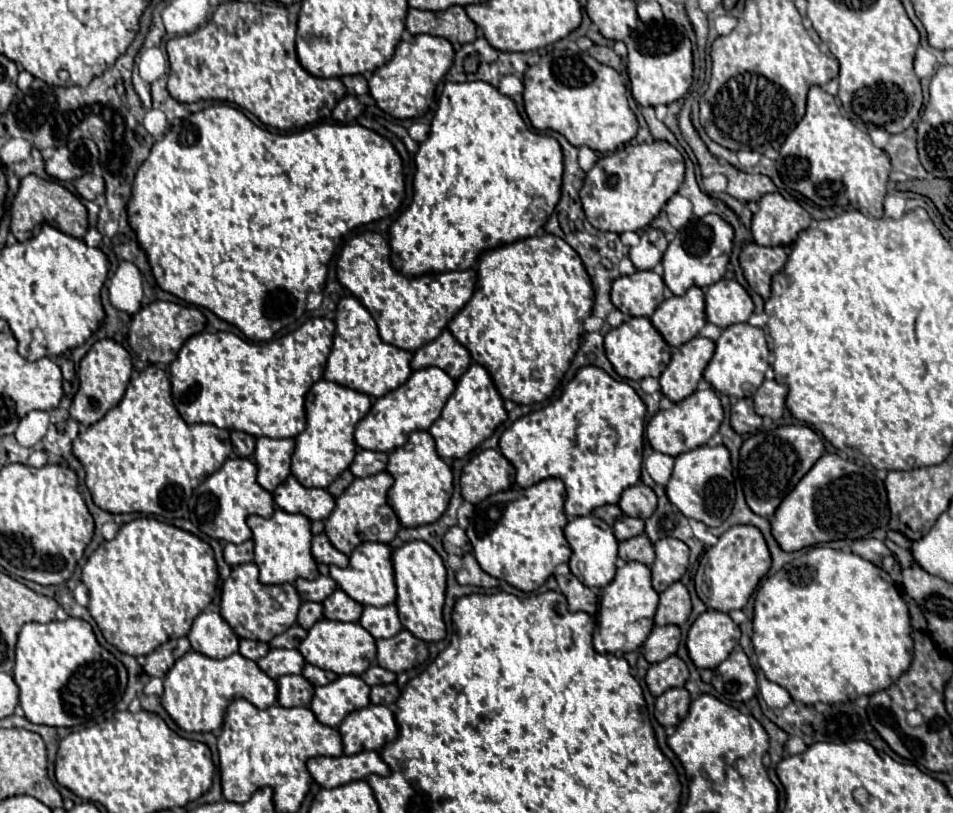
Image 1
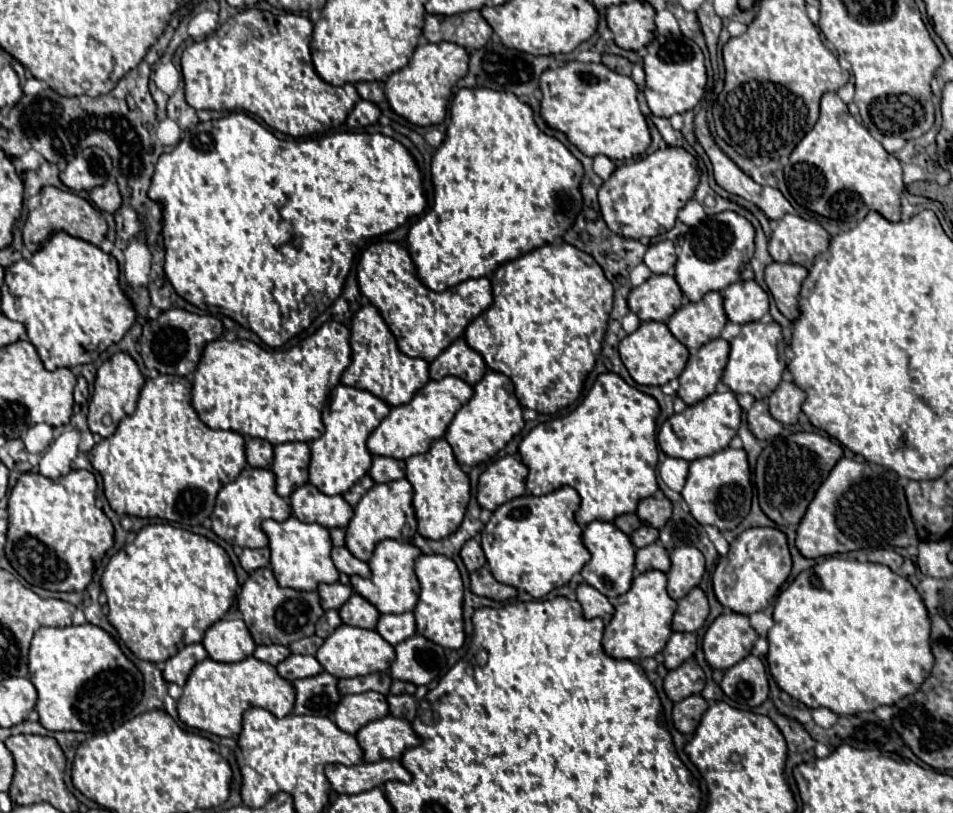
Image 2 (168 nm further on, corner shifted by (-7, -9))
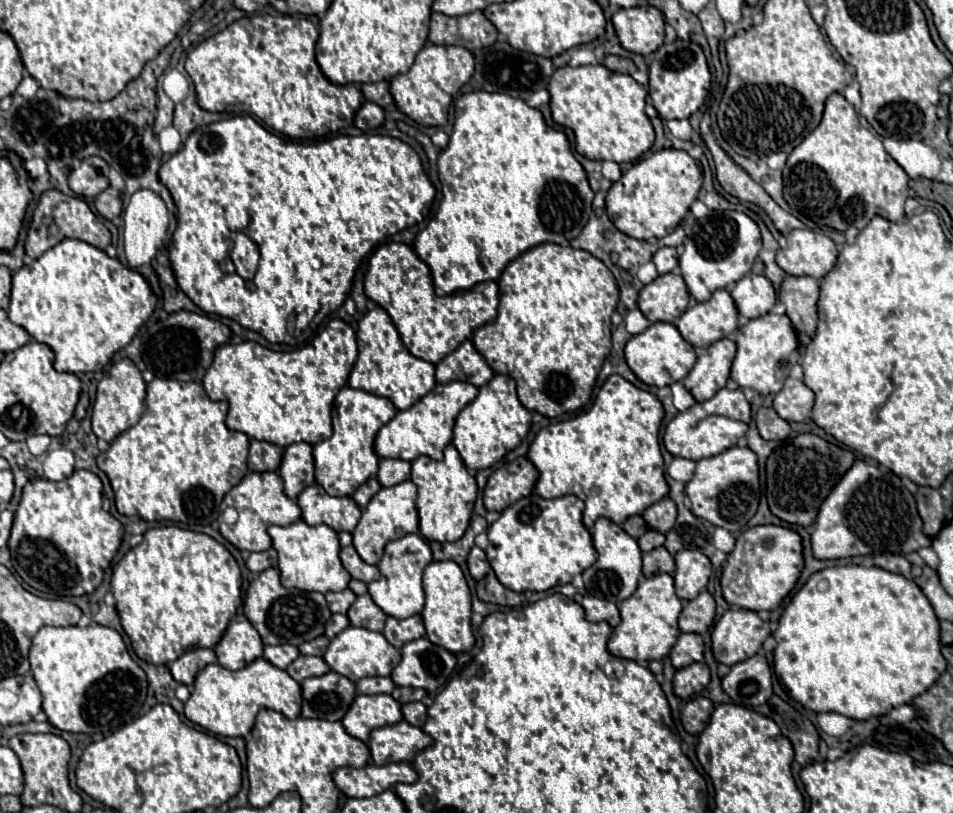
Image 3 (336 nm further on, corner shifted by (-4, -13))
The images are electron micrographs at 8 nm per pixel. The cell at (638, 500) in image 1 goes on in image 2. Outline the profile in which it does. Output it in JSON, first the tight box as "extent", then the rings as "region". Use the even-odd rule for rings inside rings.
{"extent":[637,497,673,529],"region":[[[647,497],[639,503],[639,509],[637,509],[637,515],[639,519],[645,523],[645,525],[651,525],[655,529],[661,529],[669,517],[673,513],[673,505],[667,497],[659,499],[659,497]]]}

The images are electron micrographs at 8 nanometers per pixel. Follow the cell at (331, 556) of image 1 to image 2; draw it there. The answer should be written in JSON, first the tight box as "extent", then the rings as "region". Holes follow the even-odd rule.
{"extent":[333,547,369,577],"region":[[[333,547],[333,561],[341,573],[361,575],[361,577],[369,575],[369,563],[353,557],[347,547]]]}

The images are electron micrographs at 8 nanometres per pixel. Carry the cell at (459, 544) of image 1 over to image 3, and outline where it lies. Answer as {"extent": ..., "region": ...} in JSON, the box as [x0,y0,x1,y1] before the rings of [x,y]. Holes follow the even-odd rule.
{"extent":[468,547,490,579],"region":[[[472,547],[470,555],[468,555],[468,571],[470,571],[470,575],[474,579],[482,579],[488,569],[490,569],[490,563],[486,559],[486,553],[480,547]]]}

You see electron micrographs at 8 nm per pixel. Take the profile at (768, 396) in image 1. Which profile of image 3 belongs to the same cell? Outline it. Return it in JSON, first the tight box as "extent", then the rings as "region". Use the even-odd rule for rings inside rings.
{"extent":[772,379,814,423],"region":[[[786,379],[782,391],[772,401],[774,411],[788,423],[804,421],[810,415],[812,405],[814,405],[814,393],[802,381],[796,379]]]}

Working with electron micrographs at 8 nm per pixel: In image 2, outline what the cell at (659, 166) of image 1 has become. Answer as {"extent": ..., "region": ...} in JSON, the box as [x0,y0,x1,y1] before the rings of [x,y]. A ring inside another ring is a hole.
{"extent":[599,147,699,237],"region":[[[683,147],[659,149],[641,161],[617,167],[599,189],[601,215],[611,231],[623,237],[657,237],[673,229],[677,213],[693,197],[699,185],[697,161]]]}

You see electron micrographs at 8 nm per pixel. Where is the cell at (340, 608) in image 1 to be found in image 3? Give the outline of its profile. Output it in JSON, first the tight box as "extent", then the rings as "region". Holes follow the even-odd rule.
{"extent":[348,593,386,631],"region":[[[366,593],[366,595],[356,597],[354,605],[348,609],[348,619],[350,619],[350,625],[354,625],[354,627],[366,627],[370,631],[382,631],[386,615]]]}

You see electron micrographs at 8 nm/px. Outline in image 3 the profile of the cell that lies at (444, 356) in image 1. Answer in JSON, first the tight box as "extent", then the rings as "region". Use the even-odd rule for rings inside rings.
{"extent":[436,341,492,387],"region":[[[464,341],[458,345],[456,351],[446,355],[436,365],[436,381],[448,383],[448,381],[466,381],[474,387],[482,387],[492,379],[492,369],[482,359],[482,355],[474,349],[472,341]]]}

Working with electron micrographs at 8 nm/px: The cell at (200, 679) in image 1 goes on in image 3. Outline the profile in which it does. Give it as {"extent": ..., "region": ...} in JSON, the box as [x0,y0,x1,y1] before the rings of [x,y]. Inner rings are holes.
{"extent":[184,657,302,737],"region":[[[258,657],[238,671],[230,671],[218,663],[198,671],[190,699],[184,703],[184,715],[202,729],[220,737],[244,737],[254,725],[254,715],[260,709],[274,709],[288,719],[300,715],[302,691],[300,685],[282,669]]]}

